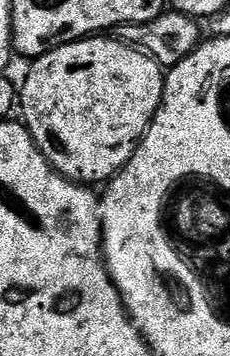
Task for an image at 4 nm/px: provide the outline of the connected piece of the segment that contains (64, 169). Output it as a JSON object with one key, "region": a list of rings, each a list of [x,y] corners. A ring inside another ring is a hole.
{"region":[[[92,35],[62,45],[34,58],[30,65],[23,85],[21,81],[17,105],[21,113],[23,109],[23,124],[47,162],[62,177],[80,185],[95,187],[98,181],[110,181],[129,163],[163,102],[164,70],[143,50],[121,43],[111,35]]]}

